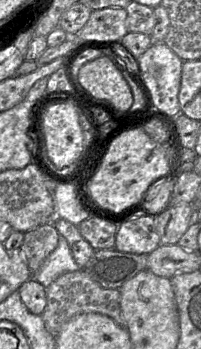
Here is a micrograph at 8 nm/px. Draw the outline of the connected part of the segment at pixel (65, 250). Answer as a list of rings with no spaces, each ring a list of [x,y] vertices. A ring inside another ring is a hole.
[[[59,234],[57,247],[45,259],[39,270],[33,273],[37,282],[45,288],[64,273],[81,269],[75,262],[68,242]]]

